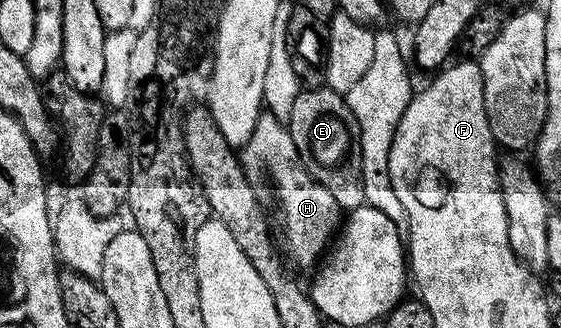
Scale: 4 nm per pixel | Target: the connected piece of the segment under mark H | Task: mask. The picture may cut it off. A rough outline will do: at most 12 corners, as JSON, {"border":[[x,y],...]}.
{"border":[[261,113],[238,157],[272,177],[283,253],[321,261],[338,200],[304,167],[287,125]]}

